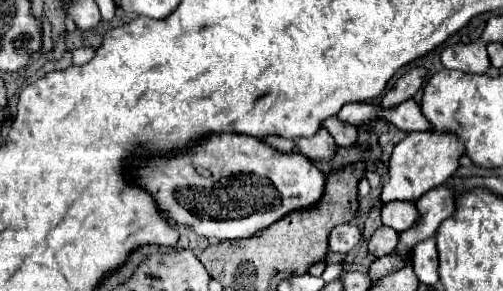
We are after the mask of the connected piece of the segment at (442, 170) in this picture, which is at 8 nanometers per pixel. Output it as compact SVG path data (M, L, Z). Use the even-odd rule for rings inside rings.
M433 129L409 133L393 149L393 155L389 161L389 179L383 185L381 201L395 201L395 199L417 201L433 187L443 185L459 169L461 157L465 157L465 145L457 135L441 133Z

